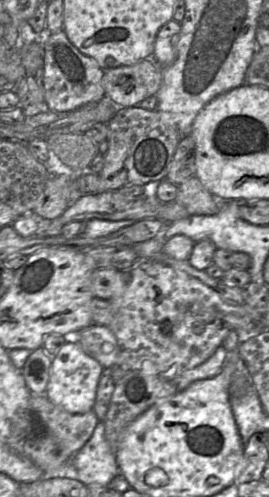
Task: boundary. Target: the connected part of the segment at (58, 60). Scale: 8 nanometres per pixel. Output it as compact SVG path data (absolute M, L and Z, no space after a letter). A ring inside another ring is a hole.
M64 29L51 33L44 43L44 92L50 111L71 112L100 101L105 96L104 69L98 62L81 53L68 39Z

